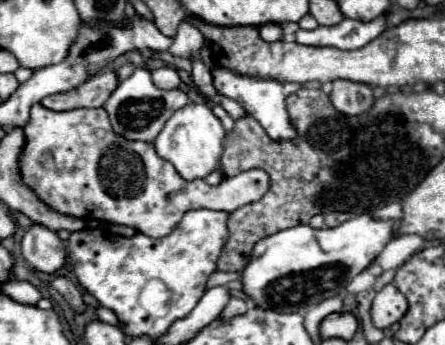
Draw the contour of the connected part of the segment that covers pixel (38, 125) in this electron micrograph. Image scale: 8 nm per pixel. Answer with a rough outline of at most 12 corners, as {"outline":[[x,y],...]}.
{"outline":[[104,108],[24,126],[20,174],[52,210],[152,238],[234,212],[264,170],[184,180]]}

